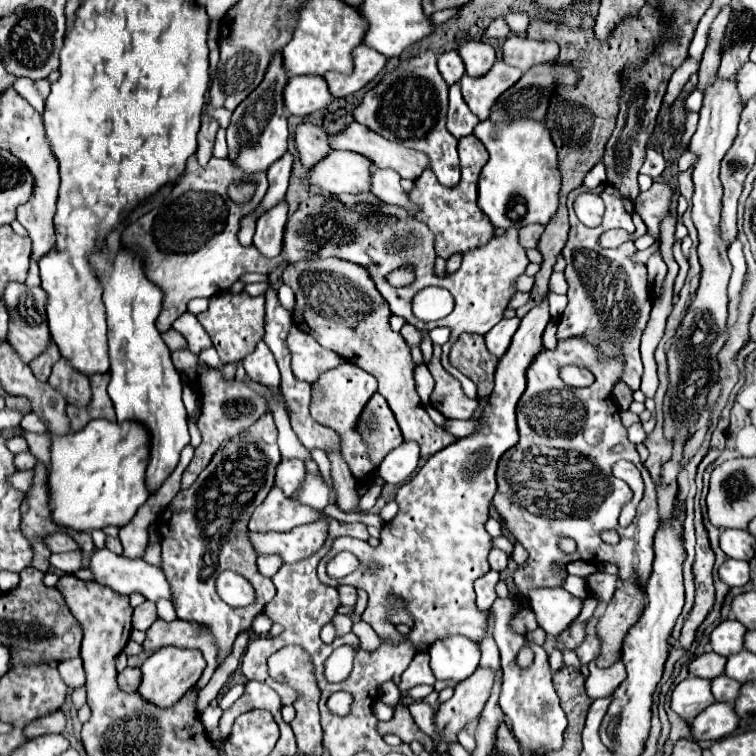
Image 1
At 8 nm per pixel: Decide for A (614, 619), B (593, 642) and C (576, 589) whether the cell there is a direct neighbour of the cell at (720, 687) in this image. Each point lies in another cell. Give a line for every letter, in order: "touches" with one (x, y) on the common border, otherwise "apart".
A: apart
B: apart
C: apart

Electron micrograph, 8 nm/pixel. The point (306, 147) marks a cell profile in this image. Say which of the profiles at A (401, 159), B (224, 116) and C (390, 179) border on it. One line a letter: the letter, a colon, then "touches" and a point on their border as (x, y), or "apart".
A: touches (328, 142)
B: apart
C: apart

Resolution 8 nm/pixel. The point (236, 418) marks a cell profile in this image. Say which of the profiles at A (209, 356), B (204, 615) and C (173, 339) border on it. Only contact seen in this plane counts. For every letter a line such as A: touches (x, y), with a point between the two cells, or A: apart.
A: touches (205, 364)
B: touches (221, 447)
C: touches (179, 349)

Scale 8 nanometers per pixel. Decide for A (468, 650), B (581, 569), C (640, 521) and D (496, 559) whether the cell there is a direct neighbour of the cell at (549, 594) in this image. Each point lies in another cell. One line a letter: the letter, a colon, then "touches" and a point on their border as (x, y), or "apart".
A: apart
B: apart
C: touches (541, 586)
D: apart

